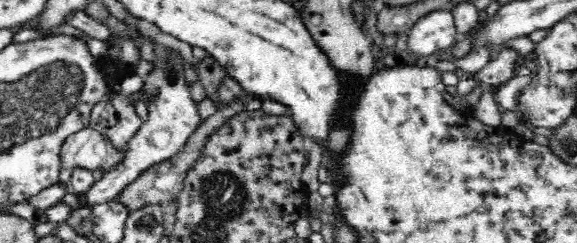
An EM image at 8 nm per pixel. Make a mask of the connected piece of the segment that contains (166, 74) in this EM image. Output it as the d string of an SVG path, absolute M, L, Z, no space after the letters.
M166 47L164 55L150 63L152 69L144 78L144 85L140 89L142 95L148 99L148 117L144 120L142 128L128 140L128 153L121 165L104 174L101 180L96 181L92 187L83 194L77 194L76 207L90 208L108 201L115 200L117 195L134 178L140 175L150 164L168 159L180 149L190 134L200 126L198 104L190 94L188 81L186 81L187 61L182 58L182 53Z

